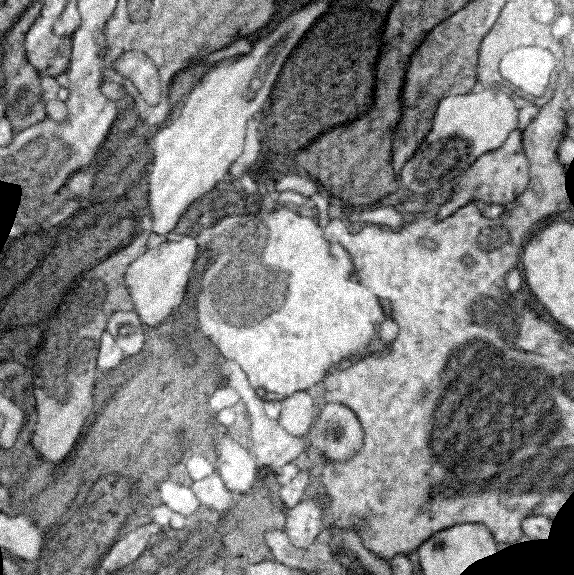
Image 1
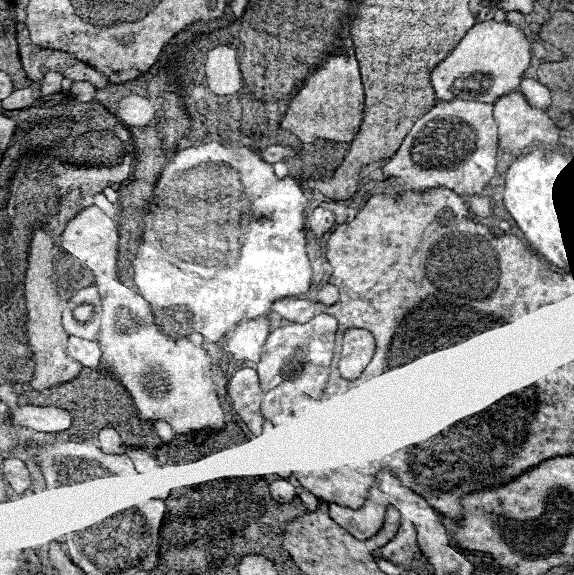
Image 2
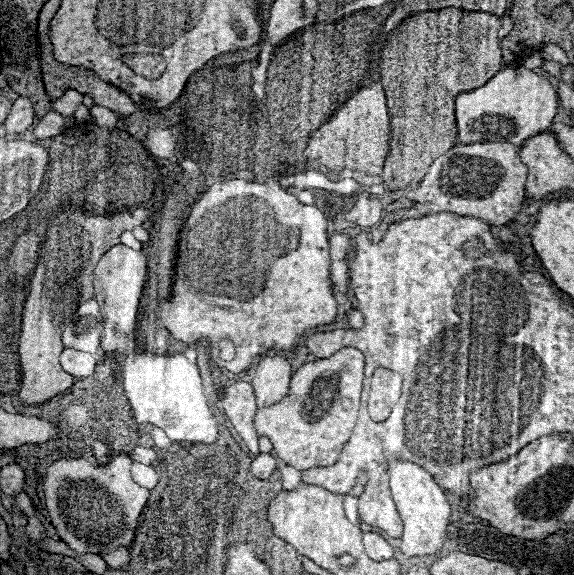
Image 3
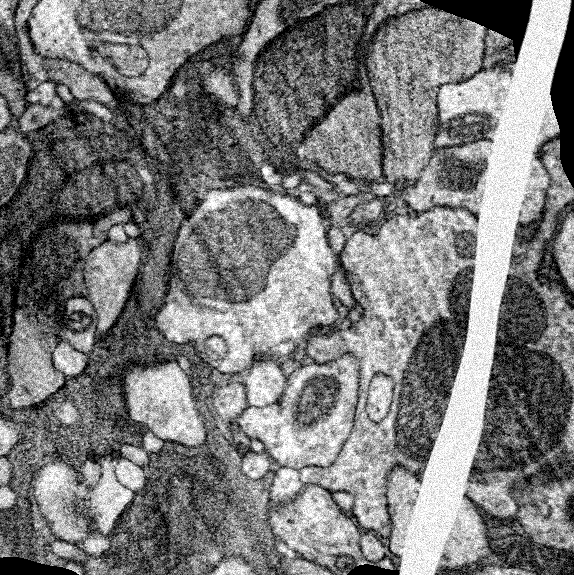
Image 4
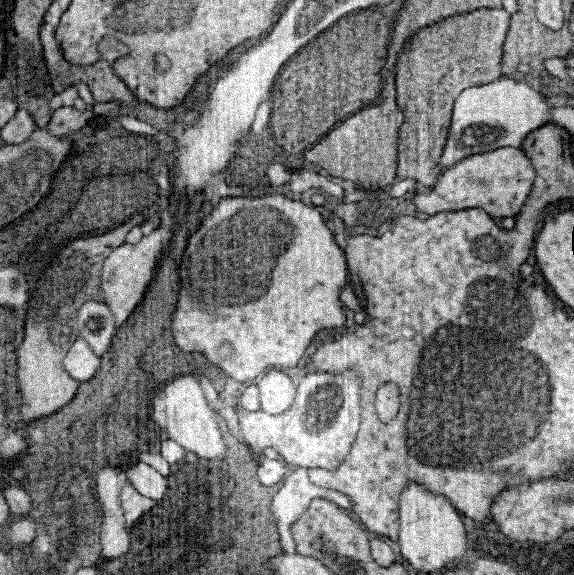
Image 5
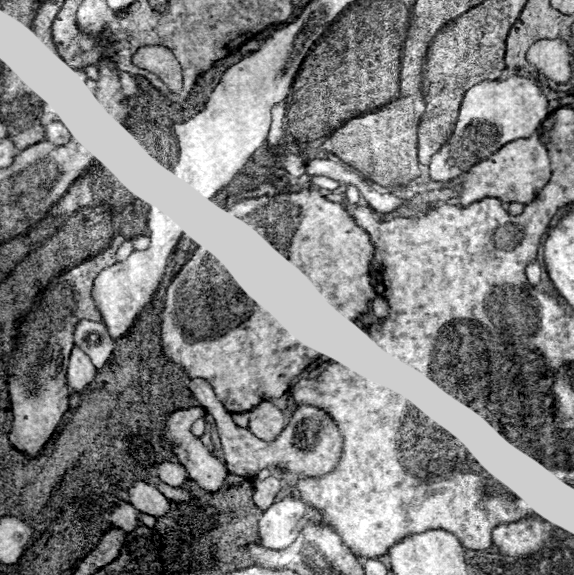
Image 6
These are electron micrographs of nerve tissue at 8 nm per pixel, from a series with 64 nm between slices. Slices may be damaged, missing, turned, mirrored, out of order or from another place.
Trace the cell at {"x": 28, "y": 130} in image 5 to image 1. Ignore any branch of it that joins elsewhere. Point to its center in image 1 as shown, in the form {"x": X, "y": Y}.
{"x": 0, "y": 134}

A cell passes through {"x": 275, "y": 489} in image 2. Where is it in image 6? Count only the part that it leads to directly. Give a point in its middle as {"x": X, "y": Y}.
{"x": 264, "y": 490}

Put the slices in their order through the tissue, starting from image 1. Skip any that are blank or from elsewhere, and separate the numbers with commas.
1, 6, 5, 4, 3, 2

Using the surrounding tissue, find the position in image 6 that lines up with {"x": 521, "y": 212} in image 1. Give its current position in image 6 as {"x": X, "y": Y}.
{"x": 544, "y": 208}

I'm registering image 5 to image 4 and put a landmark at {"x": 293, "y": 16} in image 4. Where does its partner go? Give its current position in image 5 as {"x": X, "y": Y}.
{"x": 314, "y": 22}

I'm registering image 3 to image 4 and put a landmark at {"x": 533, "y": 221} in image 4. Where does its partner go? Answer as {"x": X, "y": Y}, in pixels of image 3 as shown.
{"x": 513, "y": 216}

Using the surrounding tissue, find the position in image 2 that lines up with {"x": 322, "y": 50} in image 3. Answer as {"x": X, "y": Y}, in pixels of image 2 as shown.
{"x": 299, "y": 22}

